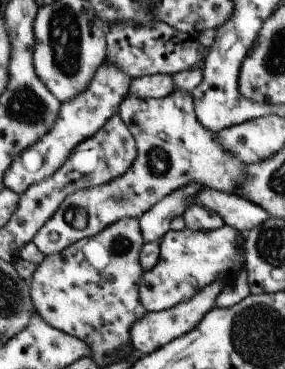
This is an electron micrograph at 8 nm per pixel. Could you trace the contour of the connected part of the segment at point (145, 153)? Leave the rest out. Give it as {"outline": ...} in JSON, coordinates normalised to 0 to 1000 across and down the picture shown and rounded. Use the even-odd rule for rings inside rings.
{"outline":[[[604,244],[565,266],[442,255],[411,309],[463,363],[481,409],[460,450],[379,496],[239,526],[109,656],[151,691],[211,686],[288,645],[347,634],[428,591],[484,593],[551,545],[660,499],[695,499],[796,526],[828,526],[867,477],[867,444],[793,409],[754,363],[709,344],[677,304],[670,257]]]}

